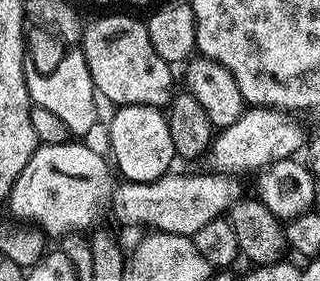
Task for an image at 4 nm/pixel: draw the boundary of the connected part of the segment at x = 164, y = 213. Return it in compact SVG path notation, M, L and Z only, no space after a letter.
M171 171L155 181L128 181L114 189L114 217L126 225L147 225L147 230L193 237L204 223L223 216L239 200L238 185L233 176L213 171L177 173Z

